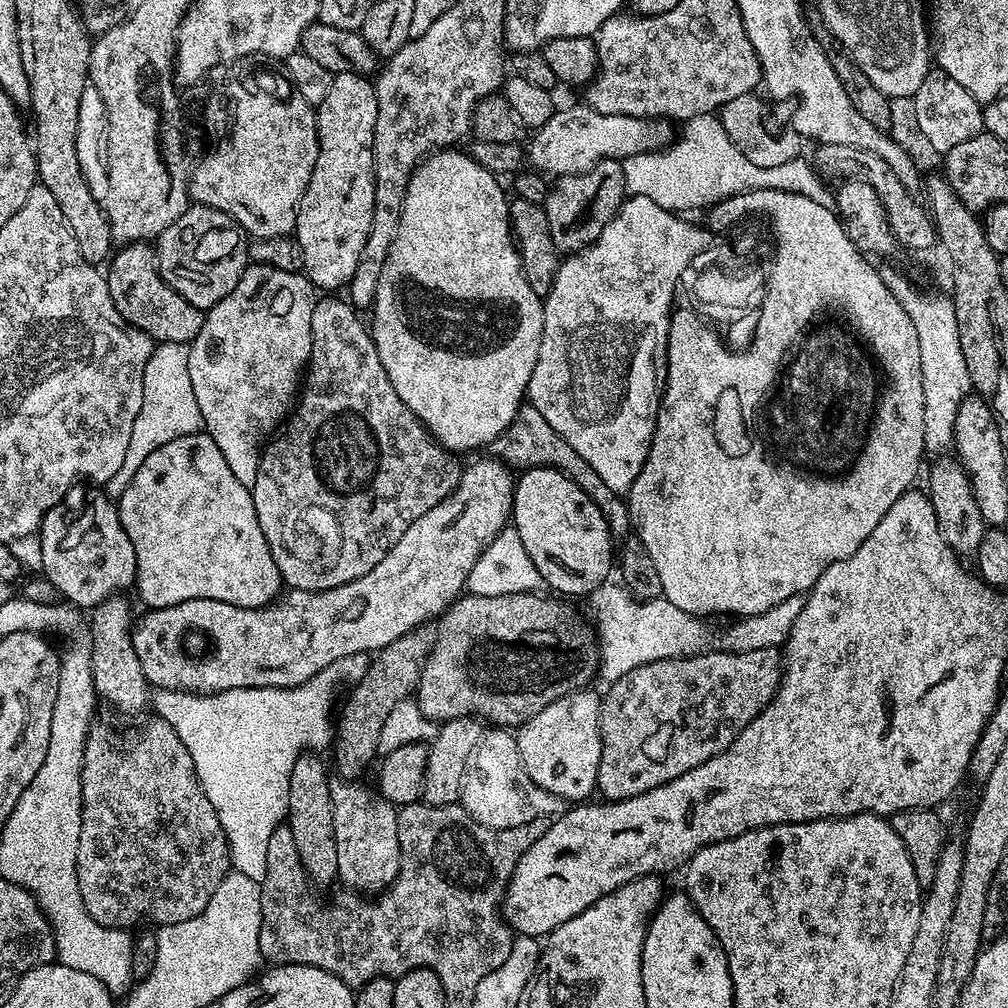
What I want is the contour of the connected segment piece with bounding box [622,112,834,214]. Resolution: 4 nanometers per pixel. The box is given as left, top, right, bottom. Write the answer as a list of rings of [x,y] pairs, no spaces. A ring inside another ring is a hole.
[[[707,112],[695,116],[683,128],[684,133],[681,136],[679,133],[667,148],[634,154],[622,161],[626,189],[631,195],[650,198],[650,202],[677,214],[692,214],[688,212],[695,208],[711,209],[713,204],[734,194],[745,195],[749,191],[747,188],[761,188],[773,194],[793,192],[802,194],[802,198],[810,198],[810,202],[818,202],[818,206],[833,207],[833,189],[824,188],[820,181],[821,173],[811,159],[804,160],[805,157],[799,155],[790,162],[782,162],[782,166],[755,168],[746,154],[730,142],[719,115]]]

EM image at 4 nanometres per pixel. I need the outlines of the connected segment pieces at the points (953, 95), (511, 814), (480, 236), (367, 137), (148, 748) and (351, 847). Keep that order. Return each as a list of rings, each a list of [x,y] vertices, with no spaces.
[[[930,70],[926,78],[922,78],[922,86],[918,86],[910,104],[925,142],[937,154],[950,151],[958,146],[958,142],[966,142],[966,138],[974,138],[984,126],[984,108],[973,98],[970,90],[958,86],[958,82],[950,78],[950,74],[939,70]]]
[[[508,730],[488,731],[481,735],[480,745],[468,760],[459,803],[478,823],[491,828],[513,828],[543,816],[555,817],[558,812],[556,796],[542,790],[542,786],[538,786],[530,774],[526,774],[515,735]]]
[[[449,146],[443,150],[437,150],[424,157],[419,164],[416,165],[412,176],[408,179],[408,190],[404,194],[404,205],[402,206],[402,222],[398,222],[398,234],[394,238],[394,243],[390,245],[390,254],[386,254],[386,262],[382,266],[382,278],[378,278],[378,290],[376,291],[376,300],[371,306],[370,315],[372,315],[372,324],[370,320],[370,331],[372,341],[378,350],[378,358],[382,358],[382,366],[386,370],[386,374],[390,378],[390,382],[394,386],[394,390],[398,394],[398,398],[402,398],[402,402],[424,425],[428,430],[429,436],[443,448],[447,448],[453,454],[461,454],[460,452],[472,452],[475,448],[491,445],[493,440],[503,434],[510,426],[510,422],[514,422],[514,418],[518,414],[520,405],[525,403],[526,393],[528,391],[528,383],[530,382],[530,374],[534,374],[534,366],[538,362],[538,350],[542,346],[542,326],[544,325],[544,302],[542,297],[534,294],[534,286],[530,286],[530,282],[524,273],[524,267],[520,265],[520,253],[517,245],[514,243],[514,233],[510,223],[508,214],[509,197],[504,197],[504,188],[501,181],[491,172],[482,166],[478,166],[478,162],[467,151],[456,152],[455,147]]]
[[[337,72],[330,82],[326,98],[316,108],[316,133],[320,143],[318,162],[314,162],[314,174],[310,174],[310,186],[302,194],[300,208],[296,212],[294,237],[302,248],[303,273],[317,290],[344,290],[354,278],[358,258],[370,238],[370,226],[374,218],[374,126],[378,122],[378,98],[375,83],[369,77],[353,72]]]
[[[151,718],[141,728],[132,728],[129,732],[111,732],[100,722],[93,723],[88,729],[86,746],[84,747],[84,765],[82,766],[82,834],[78,838],[78,890],[82,890],[82,902],[86,902],[86,910],[90,910],[90,918],[102,926],[131,929],[131,924],[140,924],[149,920],[149,925],[159,926],[186,922],[186,918],[194,918],[206,910],[206,902],[210,902],[210,894],[218,890],[230,871],[228,859],[228,839],[222,830],[222,822],[218,822],[218,814],[214,806],[210,806],[210,798],[200,785],[198,774],[194,770],[194,762],[190,758],[190,750],[182,746],[182,738],[170,726],[170,722],[159,718]]]
[[[329,779],[330,802],[334,806],[334,842],[338,846],[337,874],[345,889],[361,894],[379,894],[389,888],[400,869],[400,847],[398,846],[397,805],[385,800],[375,787],[367,788],[356,780]]]

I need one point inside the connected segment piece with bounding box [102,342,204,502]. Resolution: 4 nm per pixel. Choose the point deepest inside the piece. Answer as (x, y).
(169, 410)

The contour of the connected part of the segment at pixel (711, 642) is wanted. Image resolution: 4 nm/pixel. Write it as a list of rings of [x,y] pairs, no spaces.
[[[607,580],[589,593],[588,602],[594,609],[598,643],[598,672],[605,683],[624,677],[638,666],[668,660],[671,657],[703,656],[706,653],[749,652],[780,648],[788,639],[794,618],[802,614],[803,595],[786,598],[778,606],[770,606],[762,614],[737,619],[733,628],[724,628],[715,621],[678,610],[672,602],[658,599],[639,601],[627,587],[616,580]]]

